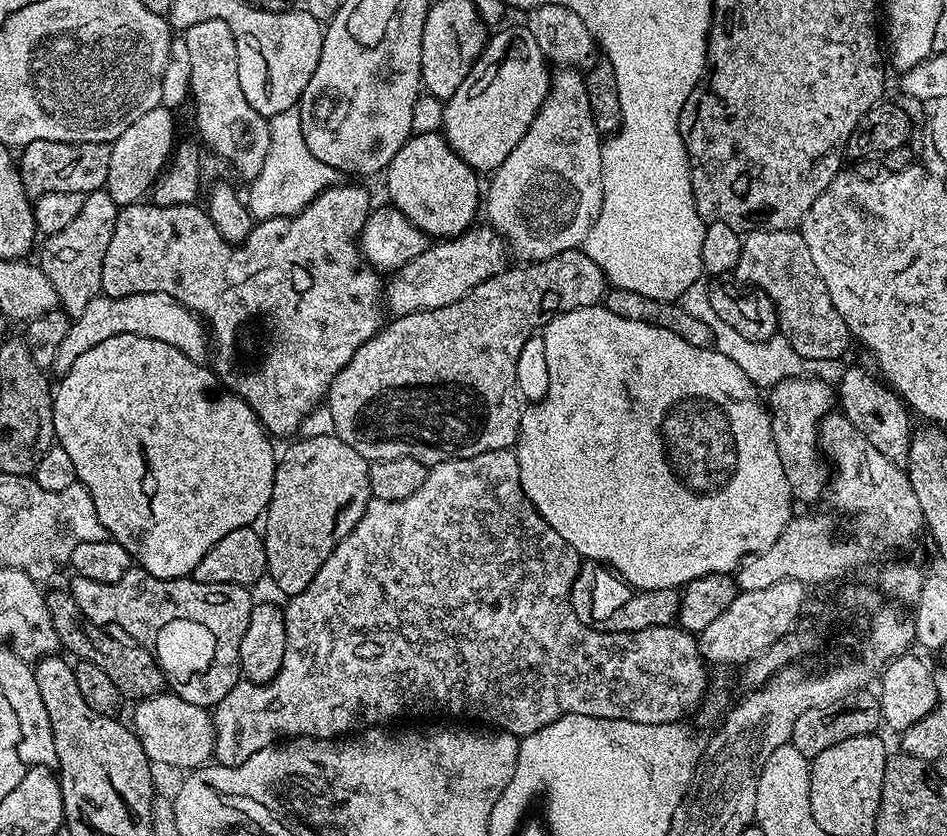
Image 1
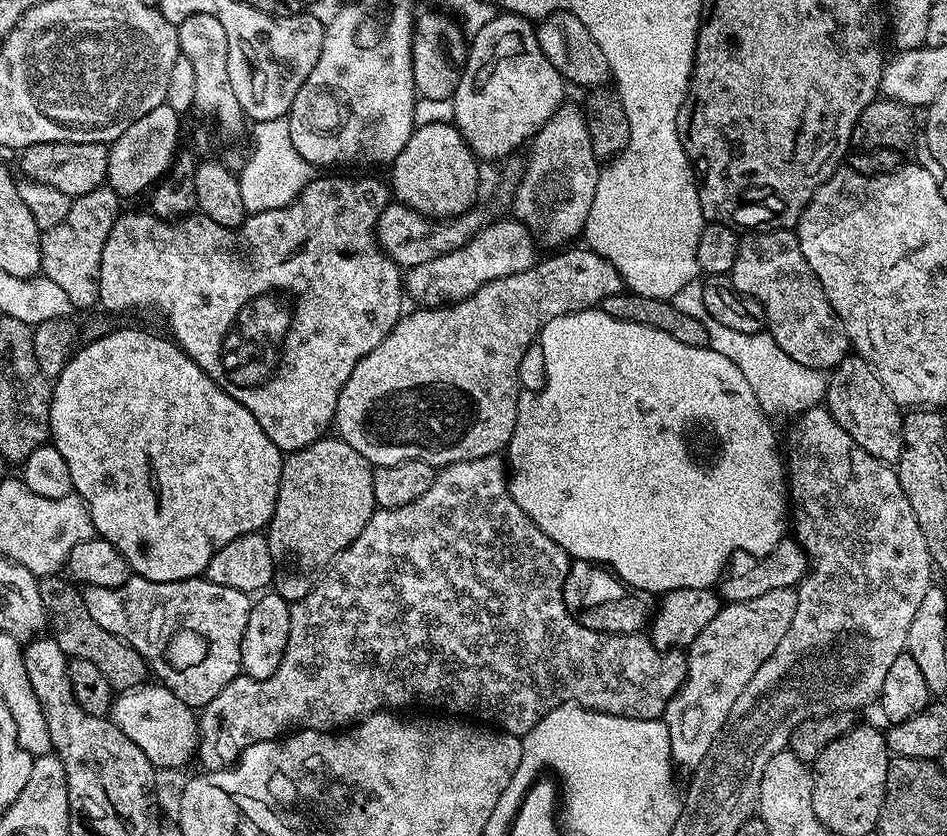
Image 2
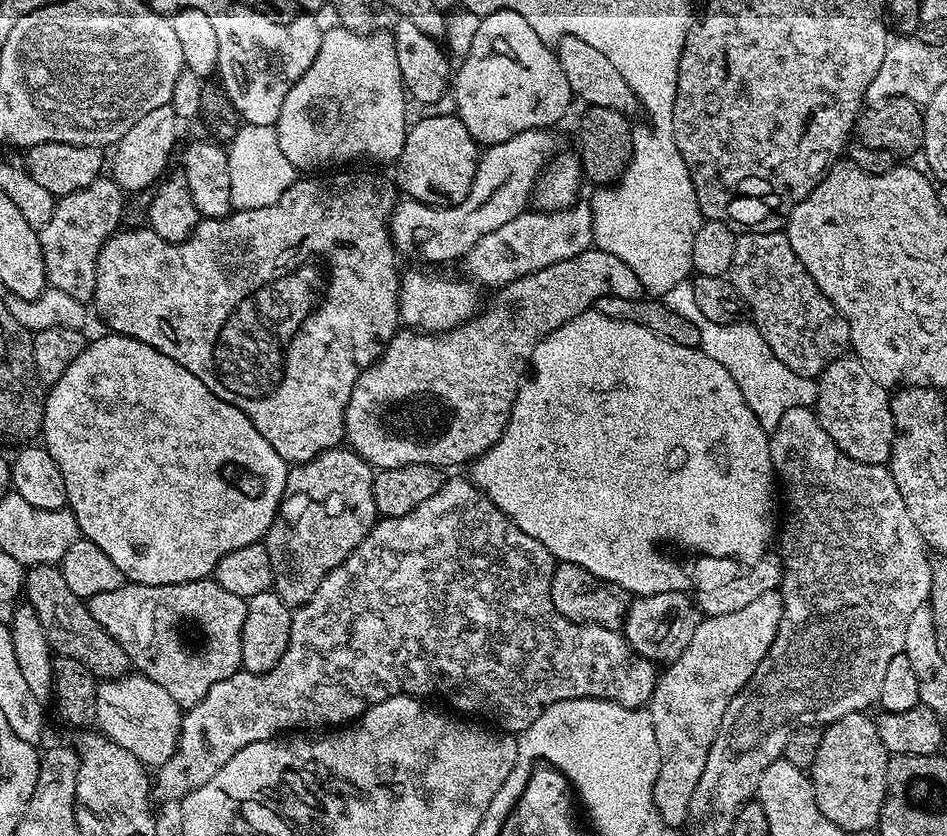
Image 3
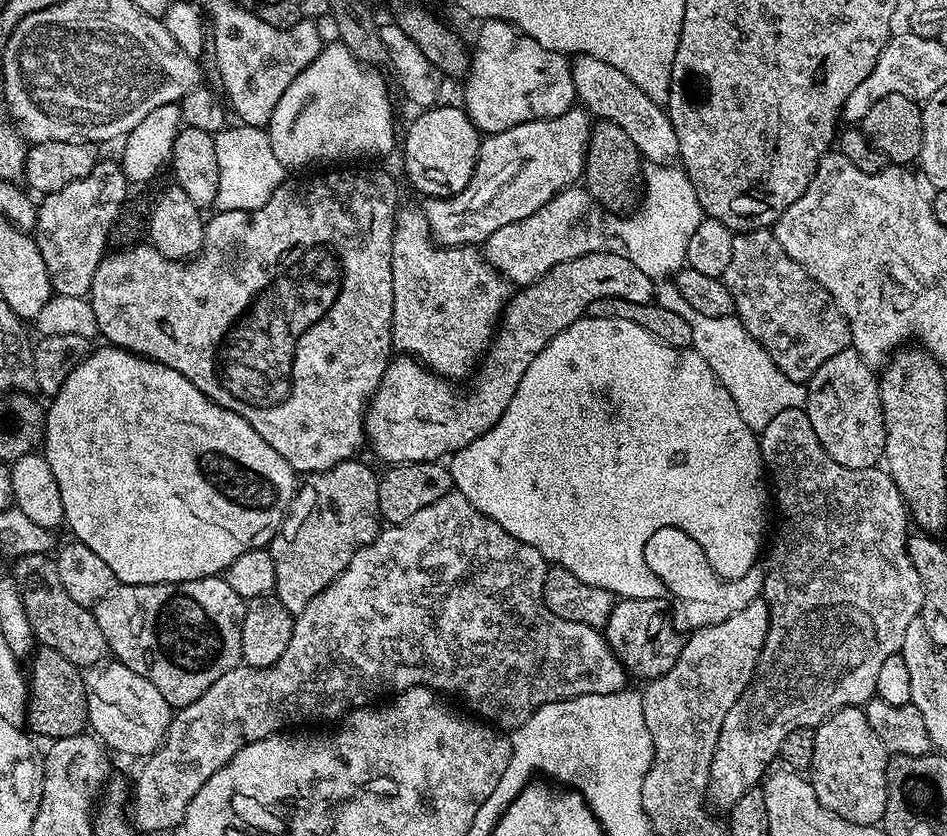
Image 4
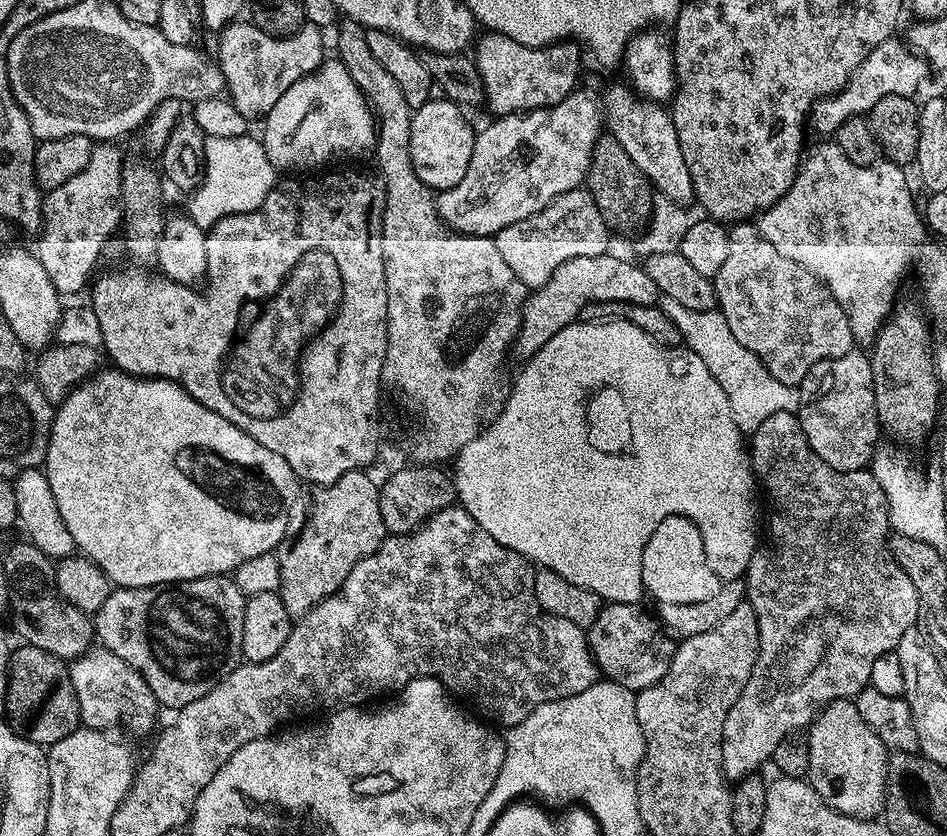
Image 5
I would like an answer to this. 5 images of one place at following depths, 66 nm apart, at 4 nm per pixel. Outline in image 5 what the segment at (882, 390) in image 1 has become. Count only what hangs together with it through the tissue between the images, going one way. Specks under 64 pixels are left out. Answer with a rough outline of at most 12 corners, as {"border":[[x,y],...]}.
{"border":[[869,353],[810,366],[800,425],[839,472],[881,443]]}

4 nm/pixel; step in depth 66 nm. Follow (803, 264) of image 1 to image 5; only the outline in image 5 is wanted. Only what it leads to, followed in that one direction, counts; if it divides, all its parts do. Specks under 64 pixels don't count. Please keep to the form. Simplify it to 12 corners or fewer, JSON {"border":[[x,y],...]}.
{"border":[[759,227],[714,278],[732,335],[778,382],[853,351],[819,278]]}

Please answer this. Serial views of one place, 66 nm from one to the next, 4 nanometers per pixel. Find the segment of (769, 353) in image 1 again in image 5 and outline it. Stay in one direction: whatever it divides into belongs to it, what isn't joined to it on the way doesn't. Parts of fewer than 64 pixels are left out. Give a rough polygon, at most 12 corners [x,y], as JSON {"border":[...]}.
{"border":[[661,297],[684,344],[730,402],[741,432],[797,413],[778,382],[717,309]]}

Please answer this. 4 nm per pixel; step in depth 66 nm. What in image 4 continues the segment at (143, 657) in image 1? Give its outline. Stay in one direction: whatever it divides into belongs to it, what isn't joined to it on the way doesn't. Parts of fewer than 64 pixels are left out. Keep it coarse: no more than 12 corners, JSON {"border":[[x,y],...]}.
{"border":[[48,554],[15,564],[37,645],[81,670],[110,653],[96,613]]}

